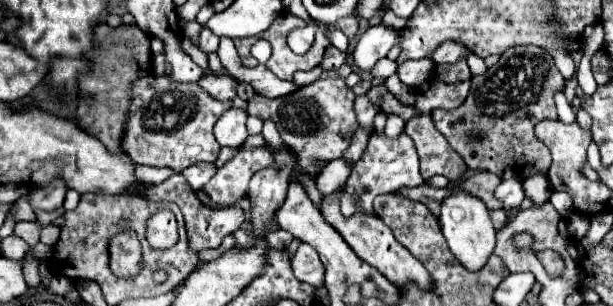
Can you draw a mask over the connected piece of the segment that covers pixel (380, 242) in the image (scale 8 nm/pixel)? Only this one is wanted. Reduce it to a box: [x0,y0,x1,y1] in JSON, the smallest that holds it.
[320,189,432,289]

